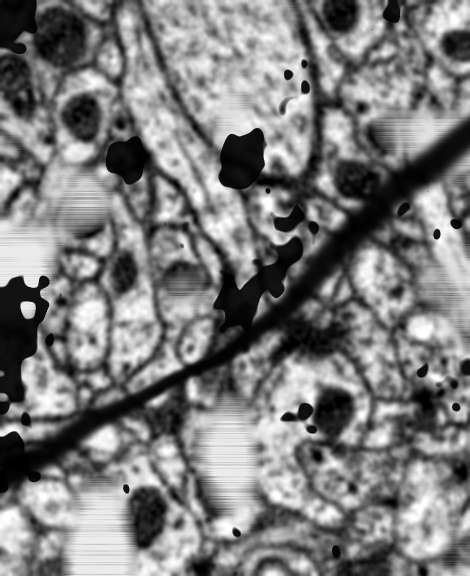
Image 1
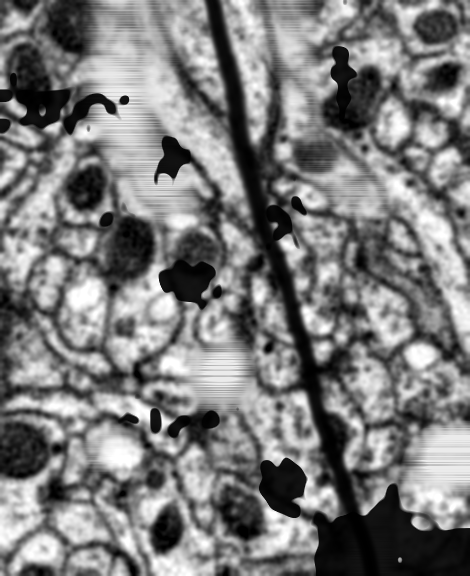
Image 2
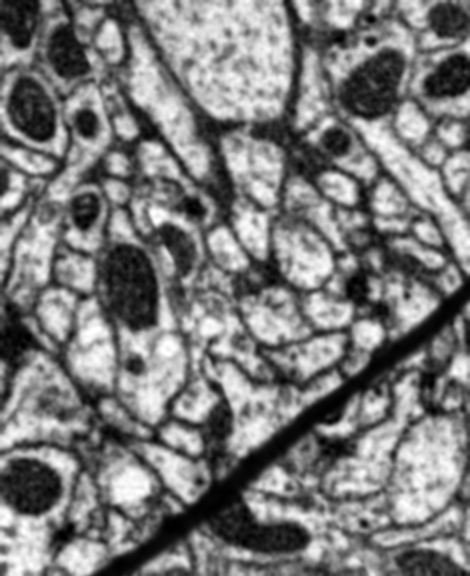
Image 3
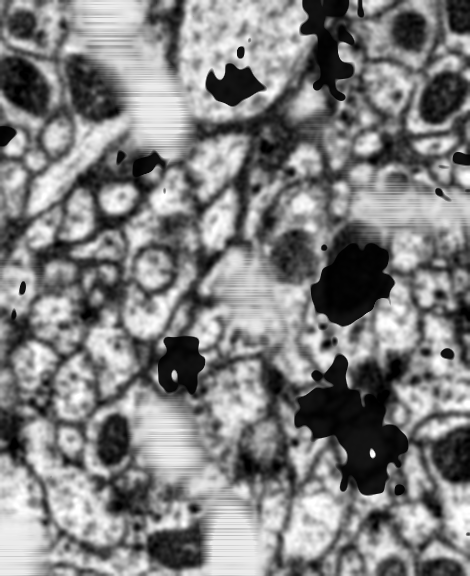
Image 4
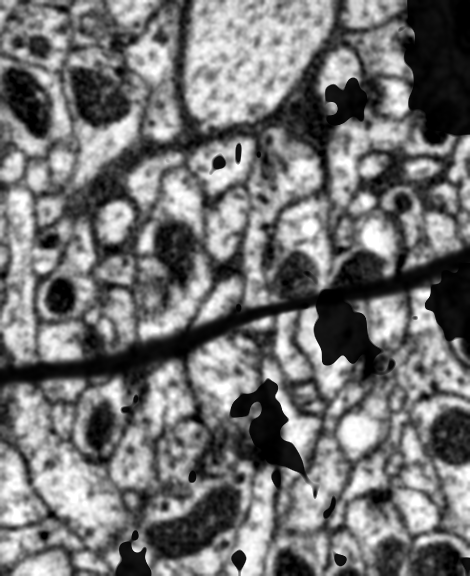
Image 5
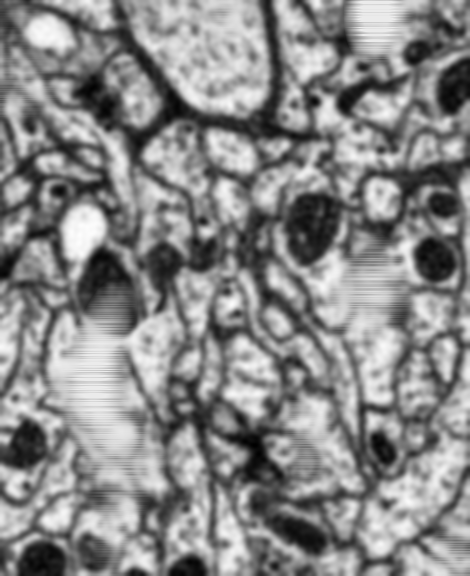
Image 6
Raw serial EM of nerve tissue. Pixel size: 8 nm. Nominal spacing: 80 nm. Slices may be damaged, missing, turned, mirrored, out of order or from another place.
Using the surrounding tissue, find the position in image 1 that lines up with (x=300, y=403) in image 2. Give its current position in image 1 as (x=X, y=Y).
(x=269, y=389)

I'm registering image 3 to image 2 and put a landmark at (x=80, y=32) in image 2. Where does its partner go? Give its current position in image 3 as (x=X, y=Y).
(x=76, y=57)

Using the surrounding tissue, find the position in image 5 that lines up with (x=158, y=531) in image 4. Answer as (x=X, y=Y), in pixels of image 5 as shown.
(x=155, y=518)

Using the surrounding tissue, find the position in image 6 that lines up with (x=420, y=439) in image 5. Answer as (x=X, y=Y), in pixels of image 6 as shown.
(x=59, y=446)

